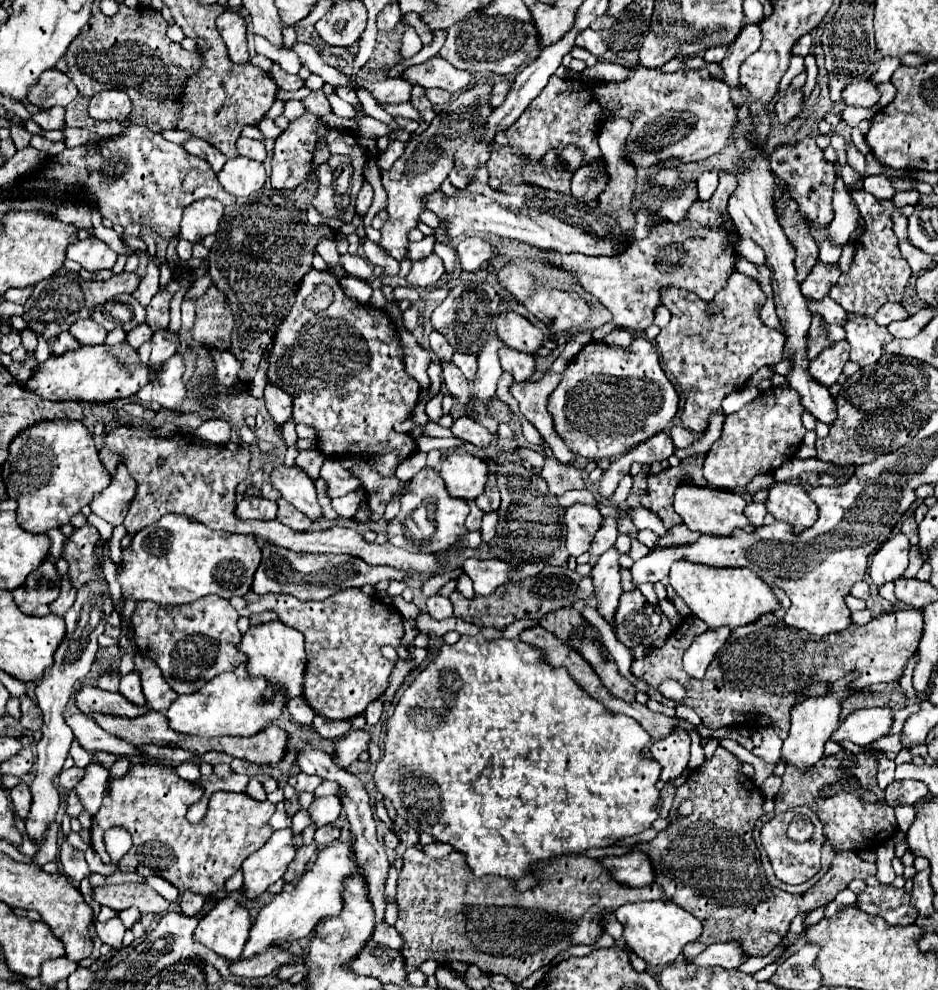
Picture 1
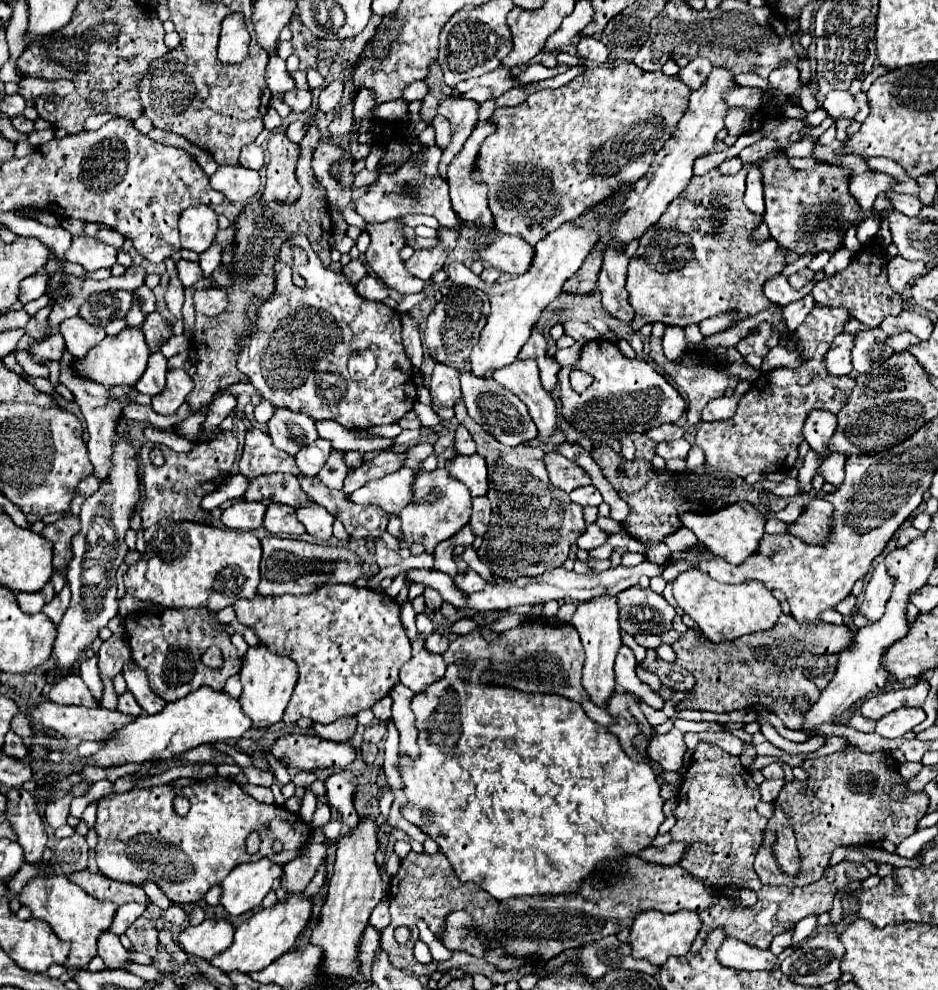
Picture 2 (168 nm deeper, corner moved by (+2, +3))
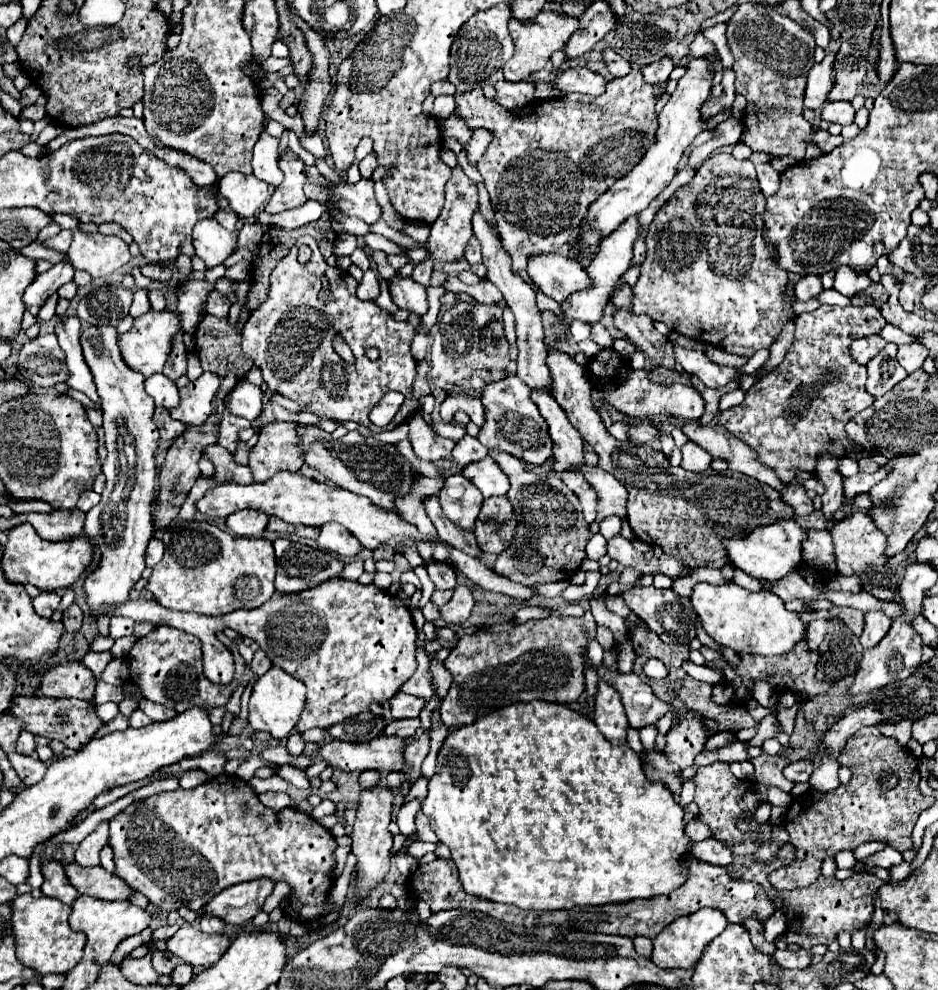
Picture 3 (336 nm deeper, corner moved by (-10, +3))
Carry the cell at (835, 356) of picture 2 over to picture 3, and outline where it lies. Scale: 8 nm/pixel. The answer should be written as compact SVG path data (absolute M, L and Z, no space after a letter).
M870 335L870 337L864 337L864 339L856 339L856 343L852 343L852 357L860 365L866 365L884 347L886 347L886 341L880 335Z

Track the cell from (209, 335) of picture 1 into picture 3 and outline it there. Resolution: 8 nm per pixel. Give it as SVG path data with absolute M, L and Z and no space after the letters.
M214 289L214 291L208 295L206 313L214 315L214 317L220 317L220 319L224 319L224 317L228 317L228 311L230 311L230 301L228 301L220 291L216 291L216 289Z

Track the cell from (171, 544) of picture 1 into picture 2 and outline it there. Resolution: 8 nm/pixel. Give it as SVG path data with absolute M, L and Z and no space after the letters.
M160 519L156 525L144 531L146 549L142 557L132 563L124 575L126 591L136 599L154 601L160 607L204 607L210 605L212 611L220 611L228 605L234 605L236 599L250 599L256 595L260 583L260 557L262 547L260 539L252 531L234 531L218 529L192 521L172 521Z

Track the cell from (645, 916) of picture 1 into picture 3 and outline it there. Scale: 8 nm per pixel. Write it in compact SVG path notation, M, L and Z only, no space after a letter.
M702 909L692 915L680 917L672 925L668 925L668 929L664 929L660 935L656 935L656 939L652 941L654 943L652 961L664 969L674 969L674 967L694 969L694 965L700 961L700 955L704 953L706 945L716 935L720 935L726 929L726 925L728 925L728 919L724 919L724 913L716 911L716 909Z

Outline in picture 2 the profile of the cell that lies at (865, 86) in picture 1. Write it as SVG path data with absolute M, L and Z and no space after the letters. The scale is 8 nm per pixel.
M830 91L822 103L822 109L834 119L854 117L858 113L858 105L850 91Z

